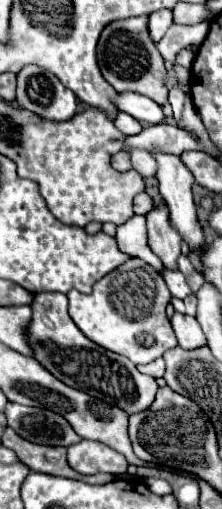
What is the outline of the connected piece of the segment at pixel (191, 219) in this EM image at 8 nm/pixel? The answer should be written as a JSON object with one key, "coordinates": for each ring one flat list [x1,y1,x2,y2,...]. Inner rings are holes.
{"coordinates":[[151,152,151,156,157,160,157,182,159,182,159,192,163,196,163,200,169,206,171,212,171,224,177,228,177,232,181,234,181,238,193,248,193,250,201,250,203,248,203,230,197,222,197,214,195,214,195,204,193,204,193,192,191,186,195,182,193,174,189,172,189,168,183,164,183,160,175,154,165,154,165,152]]}

